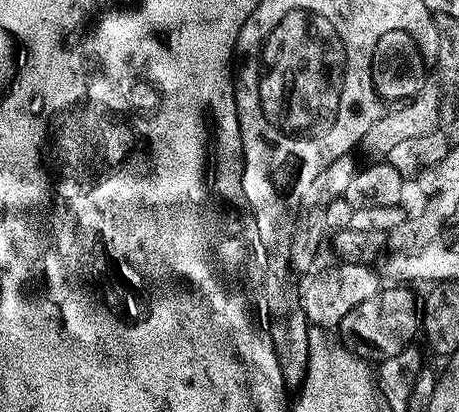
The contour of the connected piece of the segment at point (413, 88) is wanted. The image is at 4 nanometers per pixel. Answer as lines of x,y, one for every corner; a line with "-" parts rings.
391,26
372,42
369,50
369,83
376,100
381,102
381,111
388,113
392,107
406,103
428,88
433,70
437,65
437,54
425,51
412,28

